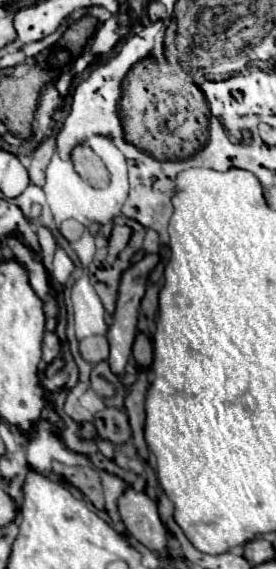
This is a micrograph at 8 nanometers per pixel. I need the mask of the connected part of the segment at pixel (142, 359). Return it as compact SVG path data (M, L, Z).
M138 332L136 340L134 340L134 350L132 350L136 362L144 368L150 368L152 364L152 344L148 340L148 336L144 332Z

